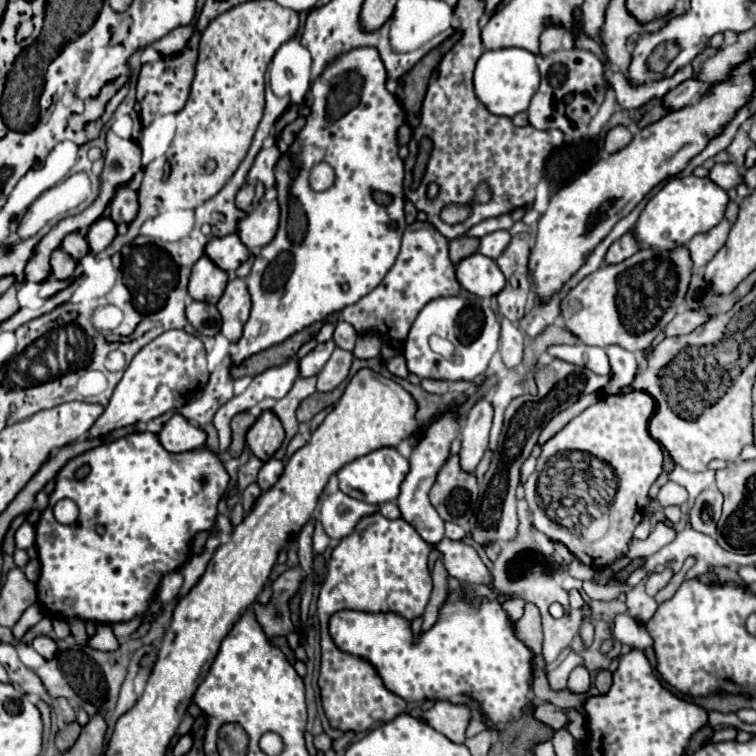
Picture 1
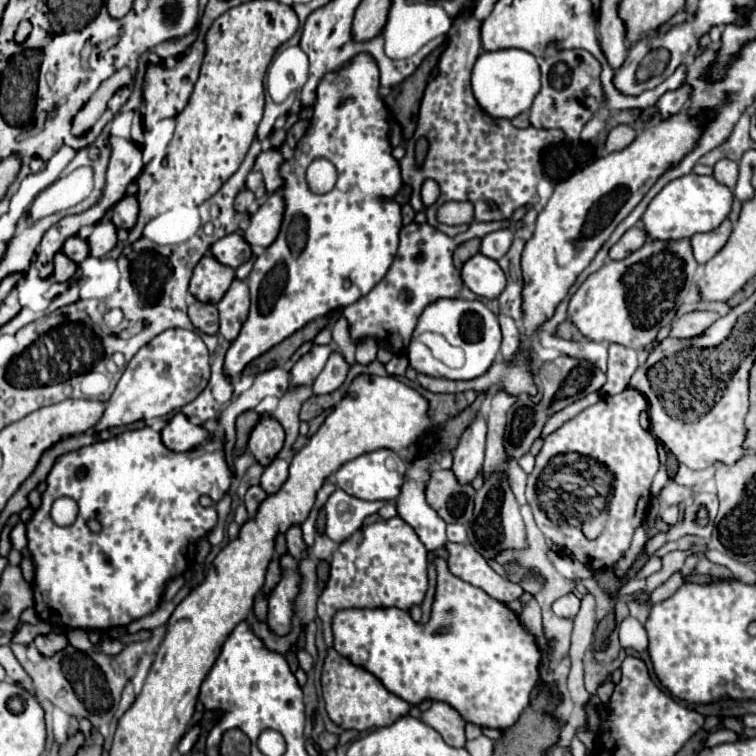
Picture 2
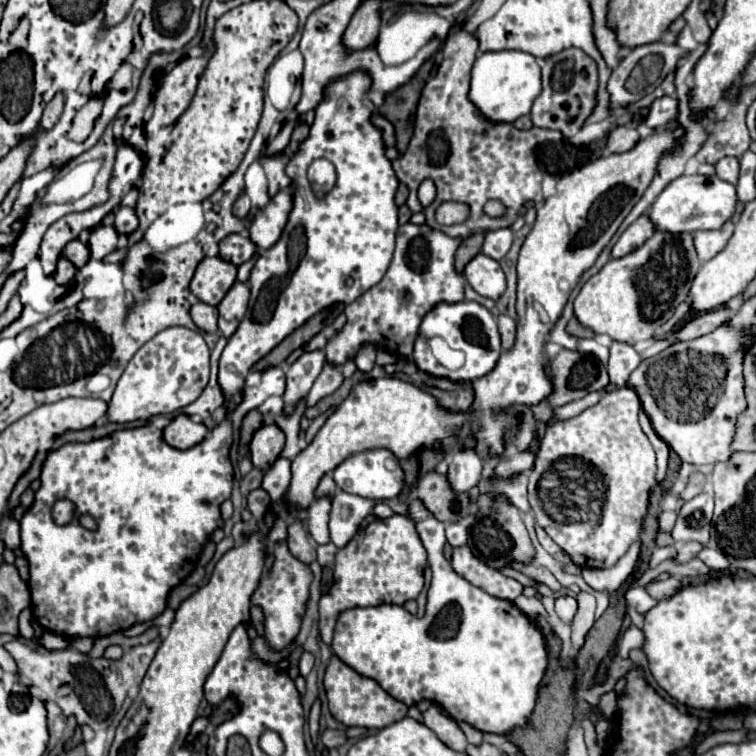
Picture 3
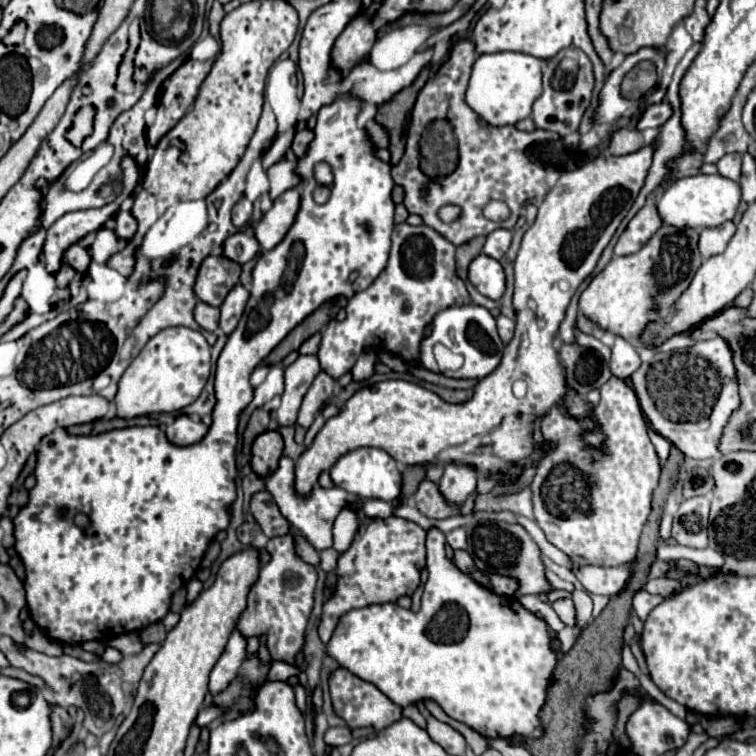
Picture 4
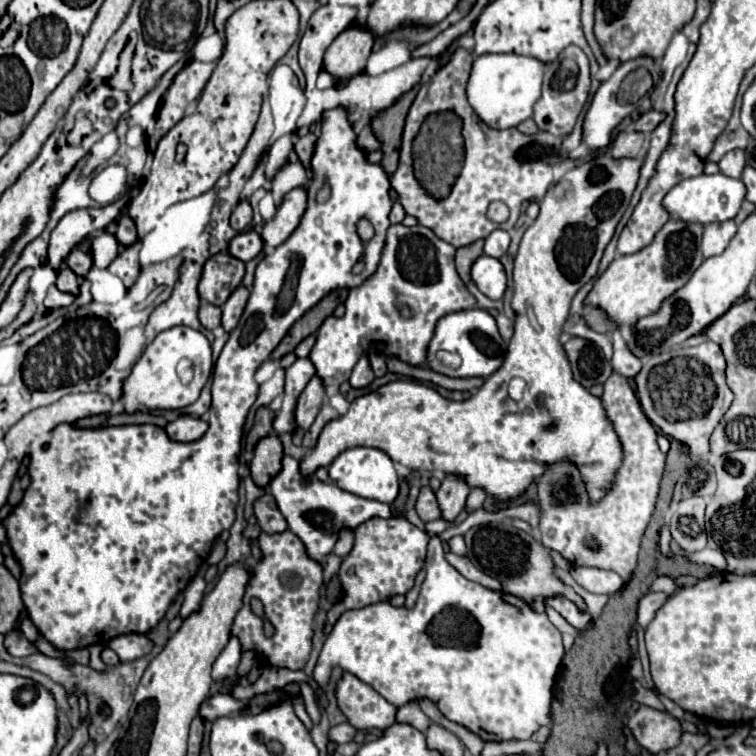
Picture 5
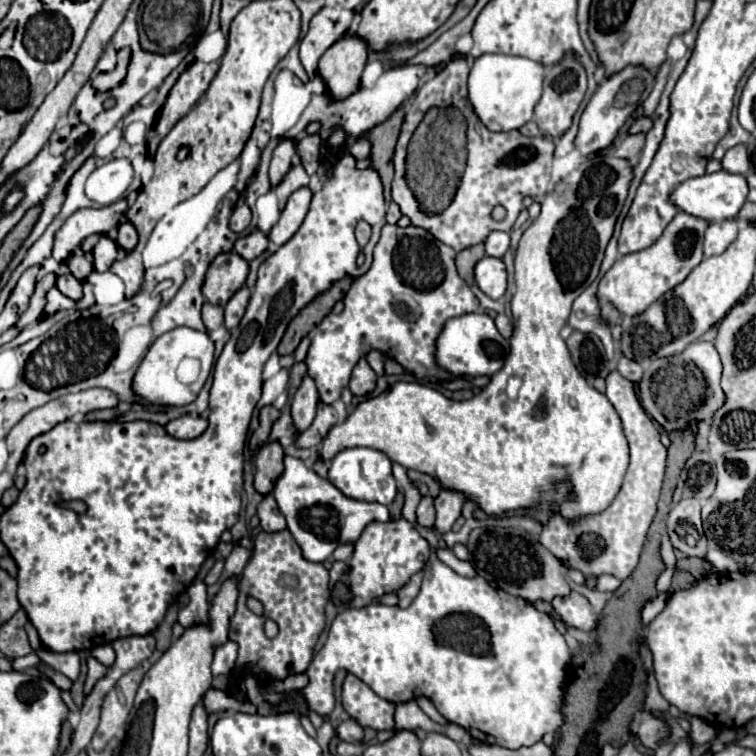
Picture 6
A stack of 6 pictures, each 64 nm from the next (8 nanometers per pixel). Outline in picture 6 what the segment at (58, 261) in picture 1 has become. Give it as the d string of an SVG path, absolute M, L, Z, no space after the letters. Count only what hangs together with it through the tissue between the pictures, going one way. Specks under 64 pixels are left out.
M70 272L58 276L58 280L56 280L56 288L58 288L64 296L72 298L74 302L78 302L78 300L82 298L82 284L80 284Z

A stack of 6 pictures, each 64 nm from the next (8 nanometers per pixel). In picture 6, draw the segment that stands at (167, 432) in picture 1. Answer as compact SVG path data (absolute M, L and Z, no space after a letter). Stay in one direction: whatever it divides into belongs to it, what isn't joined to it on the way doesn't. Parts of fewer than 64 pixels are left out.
M184 414L176 420L170 420L166 424L166 430L170 436L174 438L182 438L182 440L190 440L190 438L198 438L204 430L208 428L208 420L202 416L190 416Z

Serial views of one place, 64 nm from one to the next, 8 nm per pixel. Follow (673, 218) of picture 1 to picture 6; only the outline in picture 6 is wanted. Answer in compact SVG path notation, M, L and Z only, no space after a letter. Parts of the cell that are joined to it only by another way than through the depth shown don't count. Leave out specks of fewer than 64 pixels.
M726 170L714 172L714 174L704 174L698 178L688 178L686 182L682 182L670 196L672 204L676 204L680 210L710 220L710 222L720 222L720 220L728 220L728 218L736 218L736 214L740 212L742 204L746 202L748 196L748 182L744 174L732 174Z

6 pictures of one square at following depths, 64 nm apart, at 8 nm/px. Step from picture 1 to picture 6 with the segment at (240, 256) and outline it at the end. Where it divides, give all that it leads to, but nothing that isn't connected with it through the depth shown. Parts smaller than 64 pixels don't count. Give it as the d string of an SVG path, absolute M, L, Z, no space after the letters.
M260 230L250 232L250 234L244 236L244 238L238 238L236 244L234 244L234 250L236 250L240 256L244 256L248 262L254 260L256 256L260 256L266 248L268 248L268 236L266 236L264 232L260 232Z

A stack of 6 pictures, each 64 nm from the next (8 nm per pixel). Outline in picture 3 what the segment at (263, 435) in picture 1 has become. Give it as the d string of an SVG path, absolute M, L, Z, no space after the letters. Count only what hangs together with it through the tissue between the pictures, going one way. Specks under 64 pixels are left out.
M264 424L250 443L250 459L254 468L268 470L284 448L284 432L276 424Z

